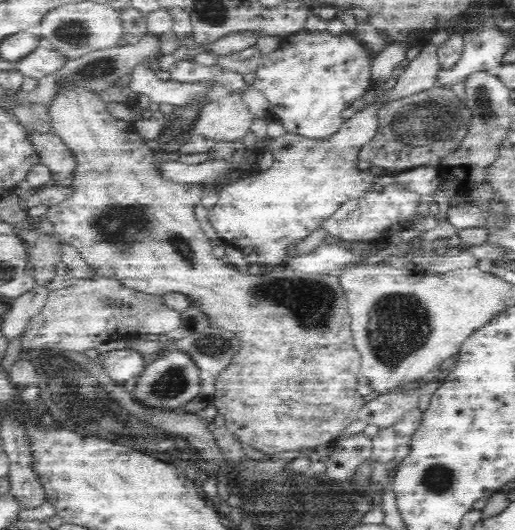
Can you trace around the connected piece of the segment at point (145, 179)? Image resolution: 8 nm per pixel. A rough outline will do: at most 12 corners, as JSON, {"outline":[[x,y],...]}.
{"outline":[[58,85],[77,193],[57,235],[238,342],[212,402],[268,456],[366,406],[340,278],[213,256],[205,186],[95,89]]}

